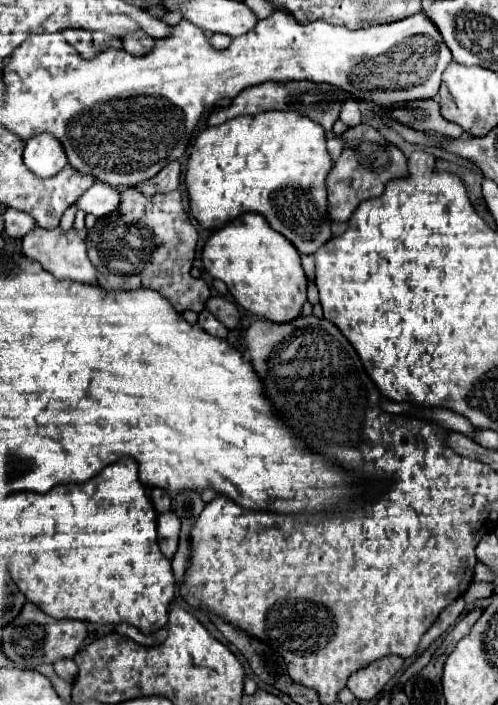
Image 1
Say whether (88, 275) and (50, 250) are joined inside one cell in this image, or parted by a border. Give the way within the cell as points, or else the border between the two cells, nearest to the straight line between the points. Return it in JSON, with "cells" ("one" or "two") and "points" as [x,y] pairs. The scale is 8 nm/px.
{"cells":"one","points":[[61,262]]}

